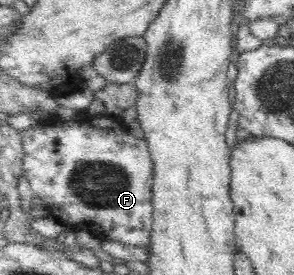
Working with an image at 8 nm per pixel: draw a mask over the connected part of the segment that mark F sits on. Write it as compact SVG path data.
M98 115L90 121L59 118L56 123L41 124L22 132L26 136L23 174L30 181L34 195L46 201L51 215L64 228L90 229L99 238L149 247L154 216L154 162L145 138L130 134L119 118L109 115Z

